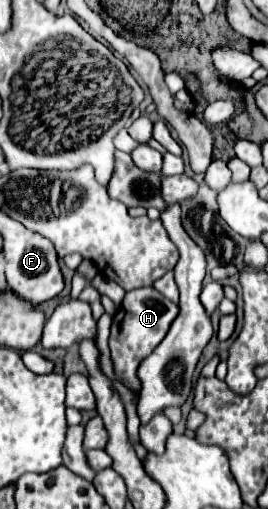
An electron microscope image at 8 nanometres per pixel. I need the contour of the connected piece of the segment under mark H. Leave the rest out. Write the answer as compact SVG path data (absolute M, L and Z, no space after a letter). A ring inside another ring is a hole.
M135 288L125 294L125 300L119 308L119 312L113 316L113 326L111 326L111 336L109 336L109 350L111 350L111 362L113 362L113 372L115 376L129 386L133 392L139 392L139 378L137 378L137 368L151 350L165 338L171 322L179 314L177 304L171 300L163 298L155 288Z

